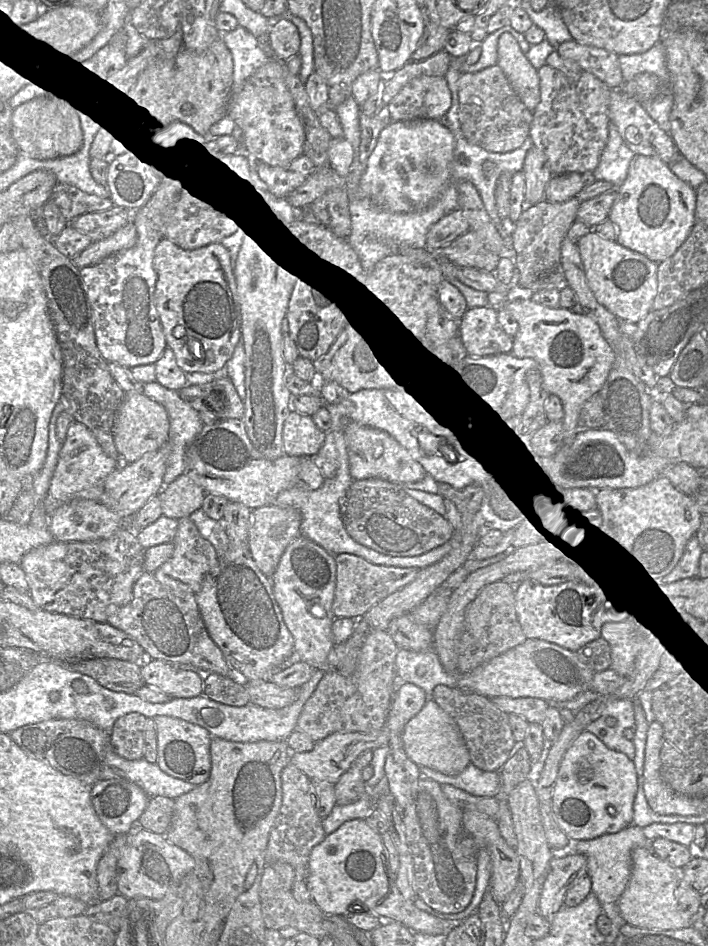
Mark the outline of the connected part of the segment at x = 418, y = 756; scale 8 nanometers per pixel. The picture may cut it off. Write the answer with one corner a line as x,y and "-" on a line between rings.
428,699
422,709
409,720
403,728
402,741
407,757
419,767
455,776
470,764
469,752
457,724
434,699

